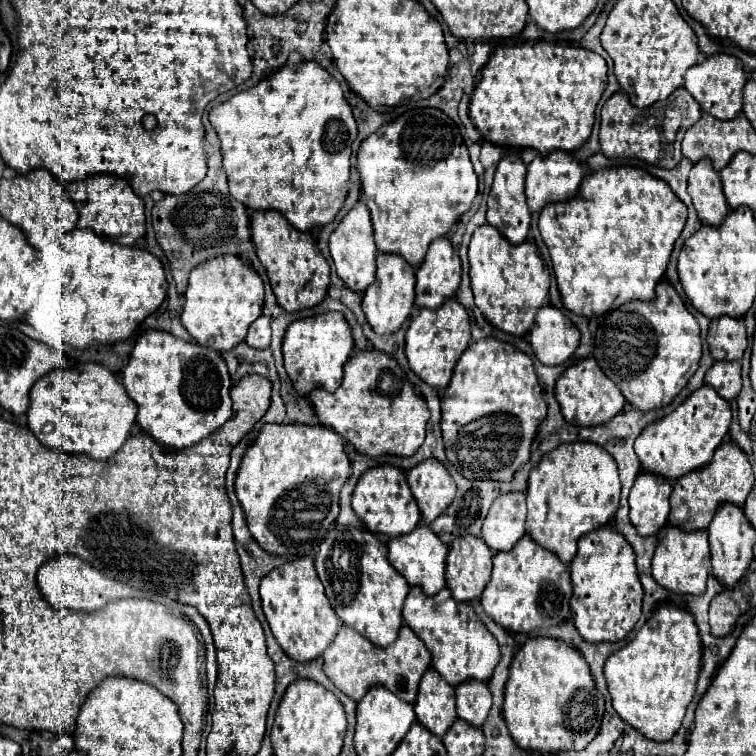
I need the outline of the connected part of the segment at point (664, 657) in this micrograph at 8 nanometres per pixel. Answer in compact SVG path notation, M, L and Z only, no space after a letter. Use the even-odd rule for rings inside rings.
M673 606L655 608L653 616L635 638L605 662L605 678L613 708L645 738L655 742L671 740L693 700L701 656L703 644L699 630L693 624L693 616Z

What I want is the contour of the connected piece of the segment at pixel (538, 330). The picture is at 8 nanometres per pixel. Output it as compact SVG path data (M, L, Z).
M545 306L537 312L529 342L541 364L557 366L575 354L579 346L579 330L561 310Z

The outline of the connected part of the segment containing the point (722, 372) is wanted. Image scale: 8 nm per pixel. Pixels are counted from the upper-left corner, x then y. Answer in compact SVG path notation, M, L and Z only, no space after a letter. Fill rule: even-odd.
M715 362L707 374L705 384L713 386L725 400L737 398L741 390L741 364L739 362Z

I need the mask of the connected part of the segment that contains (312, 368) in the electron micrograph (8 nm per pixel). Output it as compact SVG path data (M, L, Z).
M325 312L313 318L297 320L287 328L283 340L285 370L293 382L293 388L301 394L309 394L315 388L335 392L343 380L343 364L353 352L353 336L347 320L341 312Z

